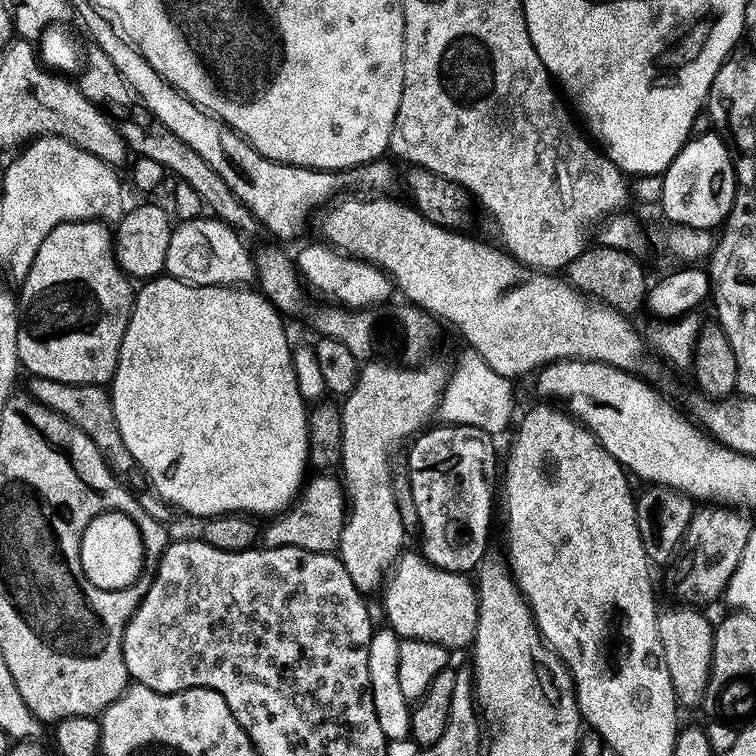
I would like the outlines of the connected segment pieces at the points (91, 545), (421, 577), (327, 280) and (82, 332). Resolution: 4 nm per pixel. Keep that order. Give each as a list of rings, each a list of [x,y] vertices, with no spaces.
[[[118,510],[106,511],[92,519],[83,530],[80,539],[80,561],[82,562],[83,576],[88,582],[93,583],[103,591],[127,591],[140,576],[143,564],[146,564],[144,543],[141,538],[140,528],[134,522],[131,515]]]
[[[401,551],[391,577],[392,585],[390,580],[383,589],[387,627],[404,640],[440,644],[449,650],[467,649],[476,636],[477,589],[472,589],[471,582],[463,575],[443,572],[440,568],[432,567],[417,551],[408,551]]]
[[[323,243],[320,244],[304,247],[294,258],[295,267],[307,285],[312,284],[322,293],[335,297],[337,303],[353,310],[377,307],[376,304],[386,301],[390,292],[393,293],[394,286],[391,279],[380,268],[368,264],[367,261],[347,257]]]
[[[97,219],[60,224],[34,254],[20,292],[18,288],[22,319],[16,339],[16,359],[33,377],[59,384],[104,386],[116,373],[134,287],[116,262],[114,236],[106,229]]]

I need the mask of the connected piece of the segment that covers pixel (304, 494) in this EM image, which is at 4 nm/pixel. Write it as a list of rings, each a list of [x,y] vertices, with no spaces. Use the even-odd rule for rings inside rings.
[[[332,474],[313,476],[291,507],[267,521],[268,529],[262,532],[267,547],[294,546],[311,552],[332,552],[339,545],[346,519],[346,493],[341,481]]]

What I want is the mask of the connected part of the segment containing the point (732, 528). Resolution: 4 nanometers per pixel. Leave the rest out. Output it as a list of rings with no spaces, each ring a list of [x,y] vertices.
[[[707,505],[695,509],[690,526],[680,540],[676,566],[669,572],[666,582],[671,592],[690,601],[690,604],[704,600],[719,599],[741,561],[746,539],[754,530],[753,525],[728,506]]]

